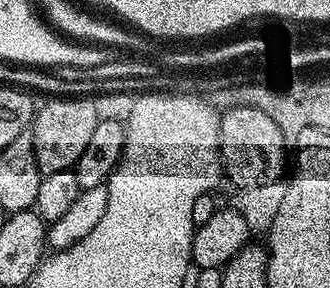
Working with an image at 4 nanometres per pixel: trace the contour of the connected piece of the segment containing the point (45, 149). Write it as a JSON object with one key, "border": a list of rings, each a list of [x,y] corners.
{"border":[[[60,95],[55,99],[48,99],[41,109],[39,106],[35,110],[30,132],[41,174],[66,171],[75,166],[94,132],[94,127],[98,127],[102,119],[102,113],[96,110],[95,103],[97,102],[91,96]]]}

